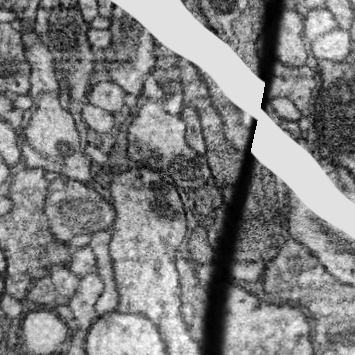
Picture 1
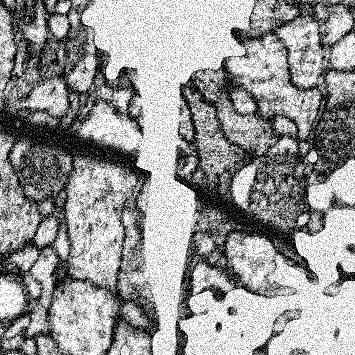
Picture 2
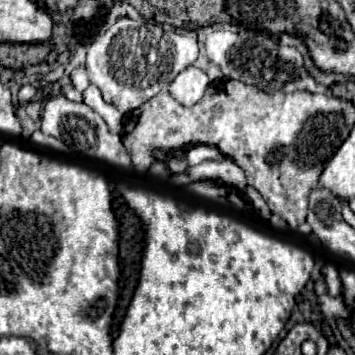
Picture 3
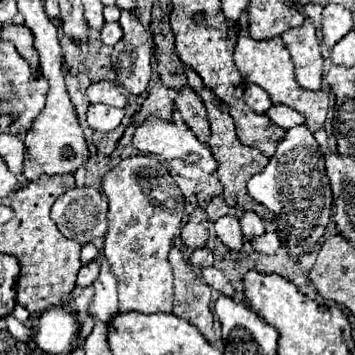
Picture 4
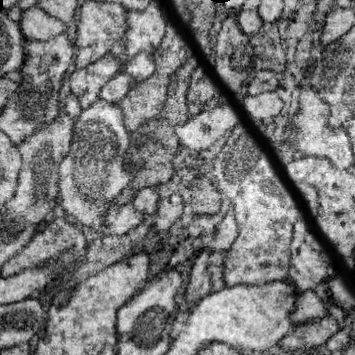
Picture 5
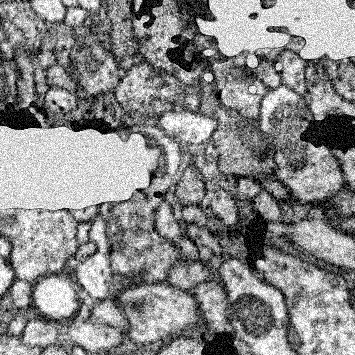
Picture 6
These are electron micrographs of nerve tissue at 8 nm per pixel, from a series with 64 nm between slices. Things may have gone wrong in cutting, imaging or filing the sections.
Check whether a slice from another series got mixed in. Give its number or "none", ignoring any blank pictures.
3

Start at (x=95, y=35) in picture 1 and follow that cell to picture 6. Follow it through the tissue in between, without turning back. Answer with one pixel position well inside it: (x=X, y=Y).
(x=76, y=16)

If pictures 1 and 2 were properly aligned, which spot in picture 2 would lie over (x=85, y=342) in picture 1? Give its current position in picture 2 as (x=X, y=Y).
(x=41, y=310)

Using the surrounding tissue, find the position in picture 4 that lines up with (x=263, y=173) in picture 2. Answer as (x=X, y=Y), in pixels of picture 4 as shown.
(x=280, y=171)

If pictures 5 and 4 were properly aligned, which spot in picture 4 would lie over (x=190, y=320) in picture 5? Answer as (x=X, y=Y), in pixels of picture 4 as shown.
(x=210, y=343)

